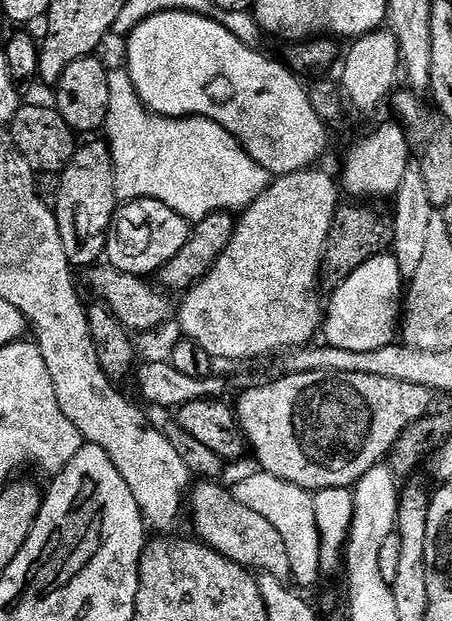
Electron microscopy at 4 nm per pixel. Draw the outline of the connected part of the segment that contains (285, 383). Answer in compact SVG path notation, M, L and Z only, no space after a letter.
M292 372L284 375L286 378L277 378L274 382L265 382L262 386L253 386L250 390L245 390L241 394L241 399L235 402L235 413L238 422L241 423L241 433L244 434L248 449L253 450L257 457L257 462L262 471L271 476L279 476L279 480L287 480L287 484L295 484L299 488L316 492L327 488L352 488L371 468L382 465L386 461L387 455L392 450L395 440L415 420L426 418L434 409L434 391L423 388L419 384L407 384L399 380L383 380L383 376L363 376L359 372L303 372L294 374Z

